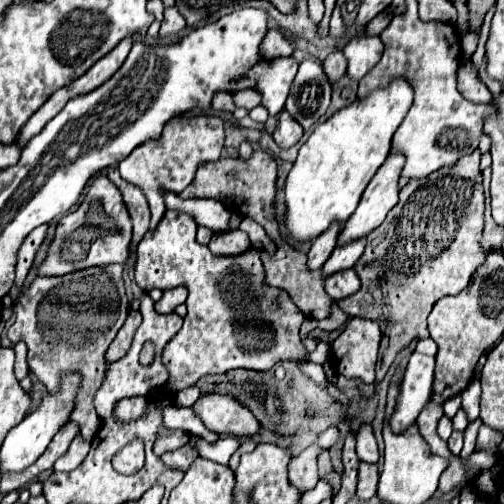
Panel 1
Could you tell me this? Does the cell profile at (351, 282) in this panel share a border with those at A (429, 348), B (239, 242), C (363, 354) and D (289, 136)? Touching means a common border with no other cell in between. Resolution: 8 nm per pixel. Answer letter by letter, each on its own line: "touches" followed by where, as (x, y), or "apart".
A: apart
B: apart
C: apart
D: apart

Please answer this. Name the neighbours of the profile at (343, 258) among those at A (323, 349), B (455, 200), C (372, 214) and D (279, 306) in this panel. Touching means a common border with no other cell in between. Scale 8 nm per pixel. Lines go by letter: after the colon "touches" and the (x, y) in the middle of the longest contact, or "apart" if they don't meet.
A: apart
B: touches (362, 253)
C: touches (350, 241)
D: apart

